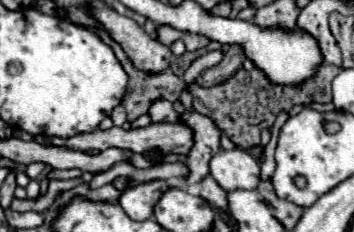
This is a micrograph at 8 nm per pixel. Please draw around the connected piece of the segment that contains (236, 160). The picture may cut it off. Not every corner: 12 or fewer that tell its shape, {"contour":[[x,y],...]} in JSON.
{"contour":[[242,149],[210,161],[214,181],[226,189],[256,189],[260,163]]}

